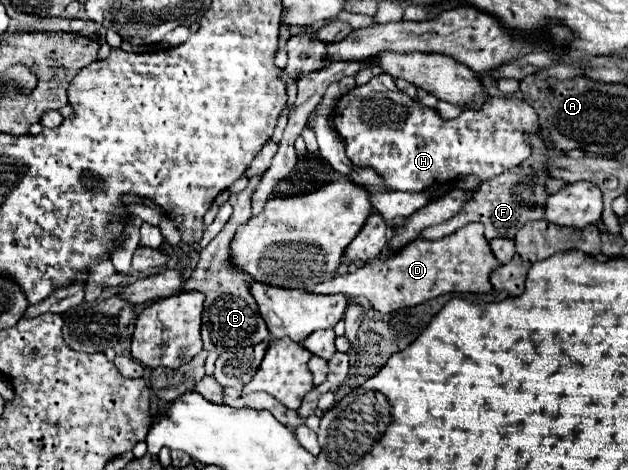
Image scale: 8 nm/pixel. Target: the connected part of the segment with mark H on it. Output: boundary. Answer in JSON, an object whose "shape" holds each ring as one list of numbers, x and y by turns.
{"shape":[[389,74,373,76,367,84,355,86,343,94,333,110,333,124,343,138,347,156,353,160,353,164,375,168,385,178,389,190,405,192,423,192,425,188,441,186,449,180,465,176,477,176,481,180,499,176,501,172,511,170,529,158,529,138,539,132,539,116,525,98,489,96,479,108,467,108,457,118,445,120,437,110,427,108,419,100,413,100,401,92,395,86,395,78]]}

